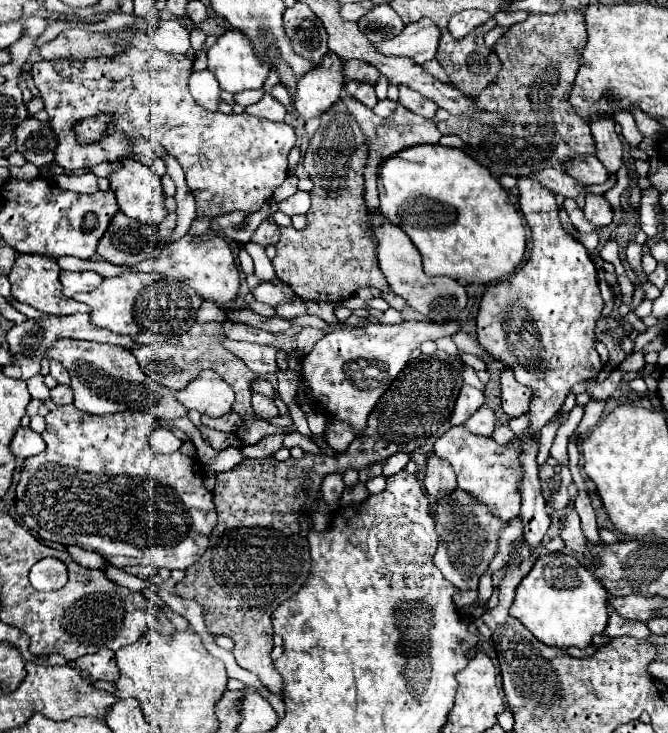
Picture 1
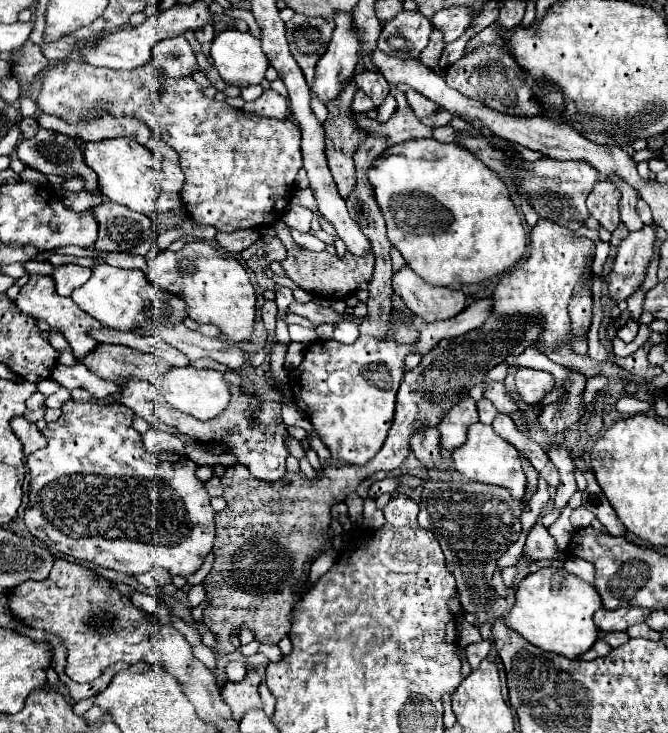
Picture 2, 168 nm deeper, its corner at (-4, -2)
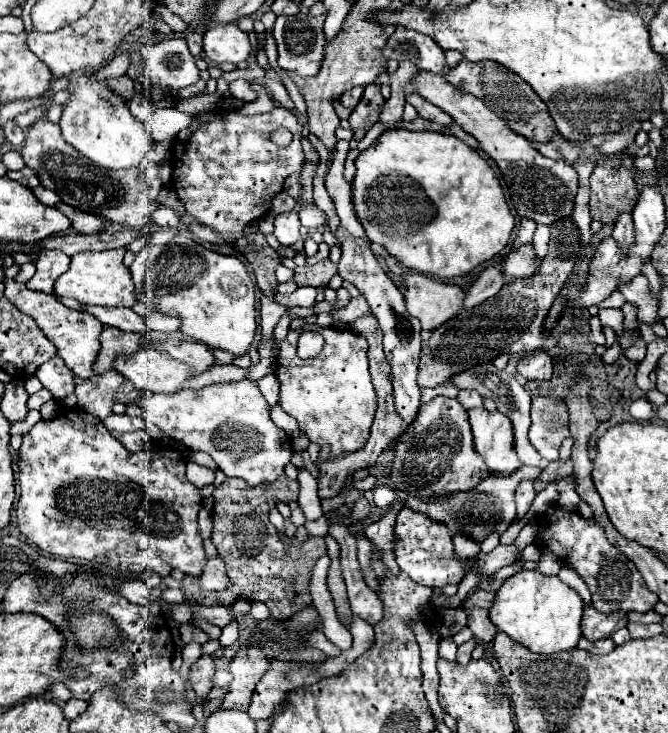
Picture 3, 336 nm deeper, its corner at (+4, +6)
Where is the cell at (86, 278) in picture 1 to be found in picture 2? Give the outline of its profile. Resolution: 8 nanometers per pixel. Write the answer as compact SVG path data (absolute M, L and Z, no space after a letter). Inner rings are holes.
M77 264L57 266L53 272L53 280L61 296L71 296L71 292L75 288L81 288L89 280L89 276L91 276L91 268L77 266Z

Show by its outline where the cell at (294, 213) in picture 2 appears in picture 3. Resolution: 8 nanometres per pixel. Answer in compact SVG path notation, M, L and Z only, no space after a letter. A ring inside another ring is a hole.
M285 212L285 214L275 216L273 236L279 240L279 244L293 246L299 240L299 236L301 236L299 228L301 228L301 222L299 222L297 212Z

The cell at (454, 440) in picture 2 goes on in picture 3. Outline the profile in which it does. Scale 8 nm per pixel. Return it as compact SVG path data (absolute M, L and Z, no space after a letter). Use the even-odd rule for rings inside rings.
M433 398L429 404L421 404L415 420L395 442L395 458L389 464L391 486L405 490L419 500L431 500L449 496L461 490L473 490L489 468L485 460L473 448L473 434L465 408L455 398Z

